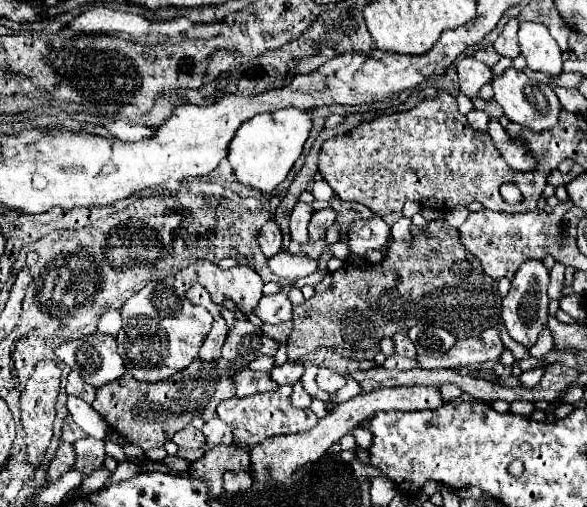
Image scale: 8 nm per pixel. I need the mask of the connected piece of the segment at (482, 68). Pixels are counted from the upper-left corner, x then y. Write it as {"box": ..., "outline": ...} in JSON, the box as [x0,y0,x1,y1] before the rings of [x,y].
{"box":[457,56,493,98],"outline":[[[465,56],[459,66],[457,66],[457,76],[459,76],[459,88],[465,96],[475,98],[479,88],[491,80],[493,72],[487,64],[475,60],[473,56]]]}

